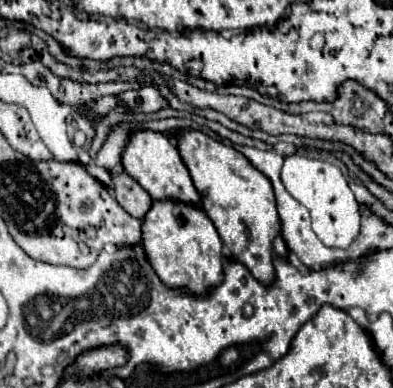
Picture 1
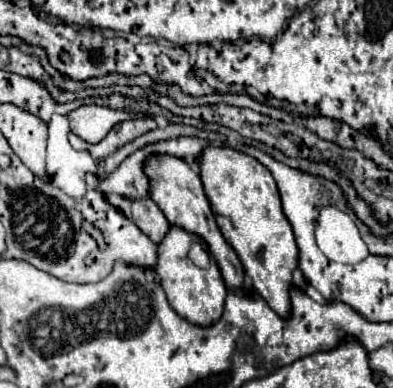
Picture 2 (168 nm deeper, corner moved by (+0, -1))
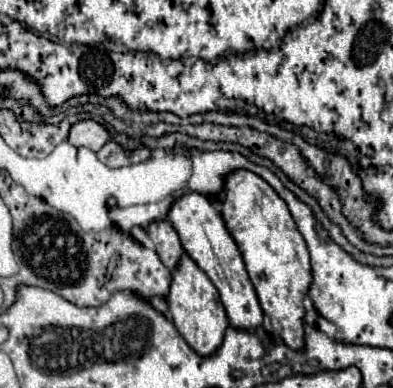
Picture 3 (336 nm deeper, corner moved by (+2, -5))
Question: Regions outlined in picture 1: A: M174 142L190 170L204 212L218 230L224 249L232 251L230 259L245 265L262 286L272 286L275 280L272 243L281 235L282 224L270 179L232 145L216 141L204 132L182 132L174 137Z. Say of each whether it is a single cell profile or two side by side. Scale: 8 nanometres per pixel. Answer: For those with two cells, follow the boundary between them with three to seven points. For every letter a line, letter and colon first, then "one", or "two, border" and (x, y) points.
A: one

